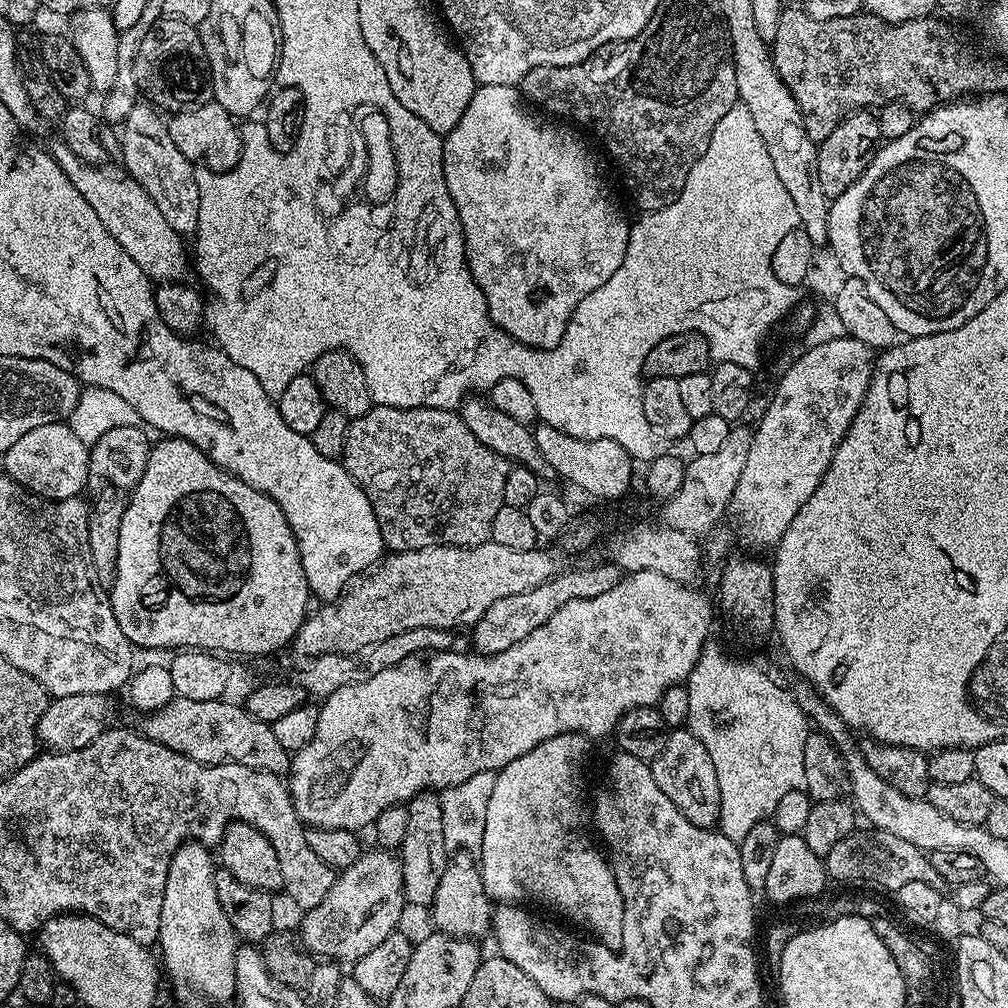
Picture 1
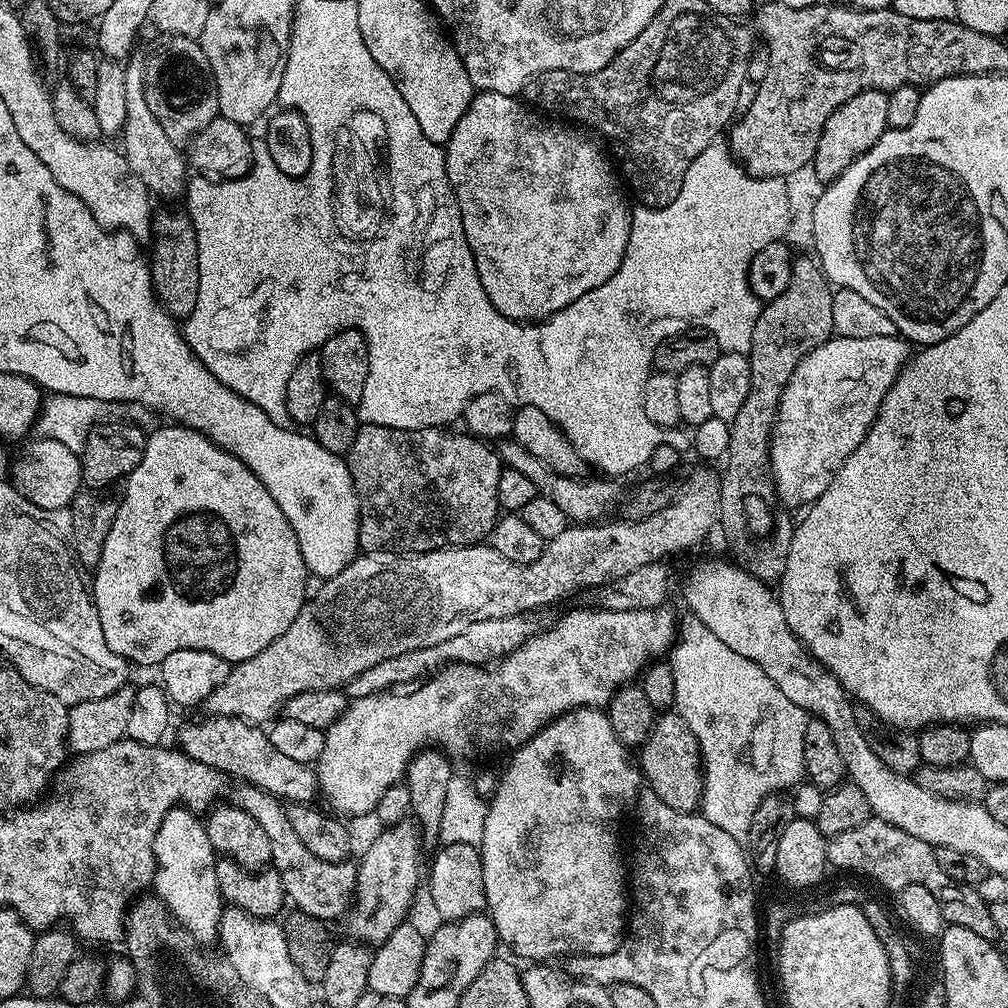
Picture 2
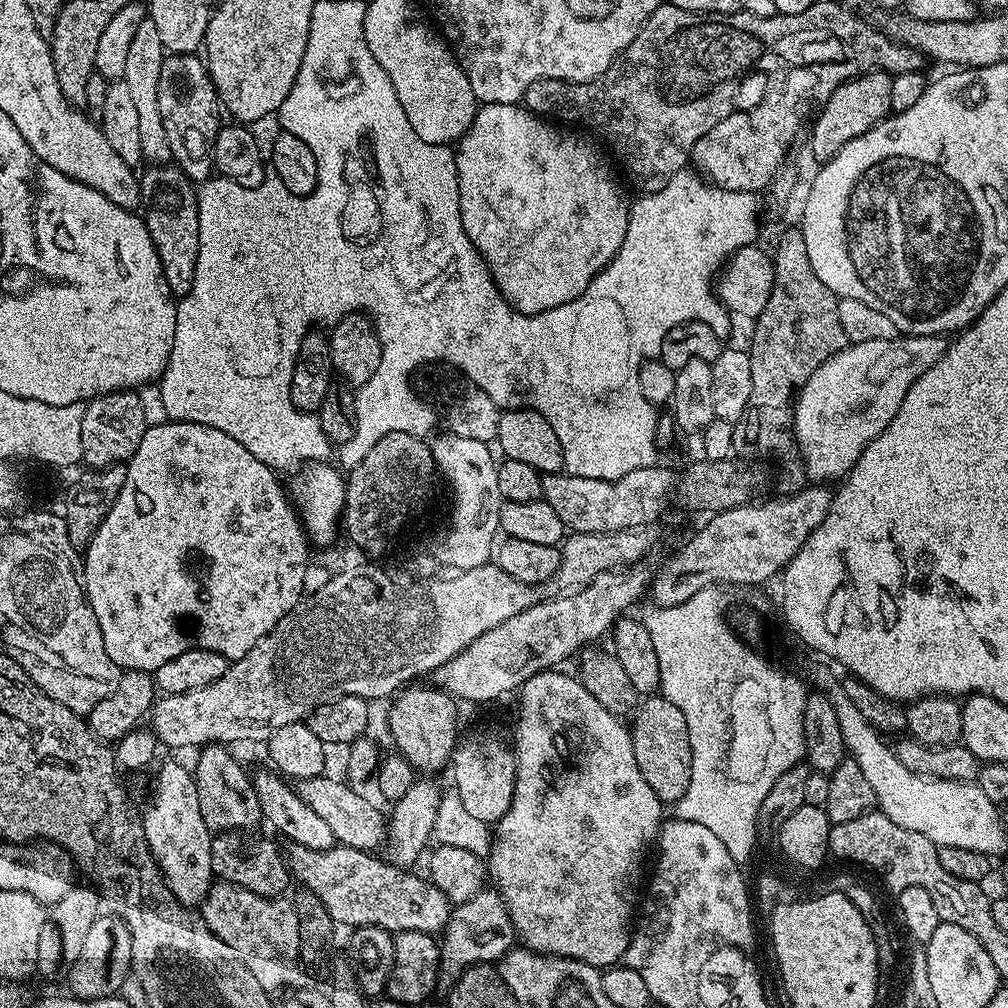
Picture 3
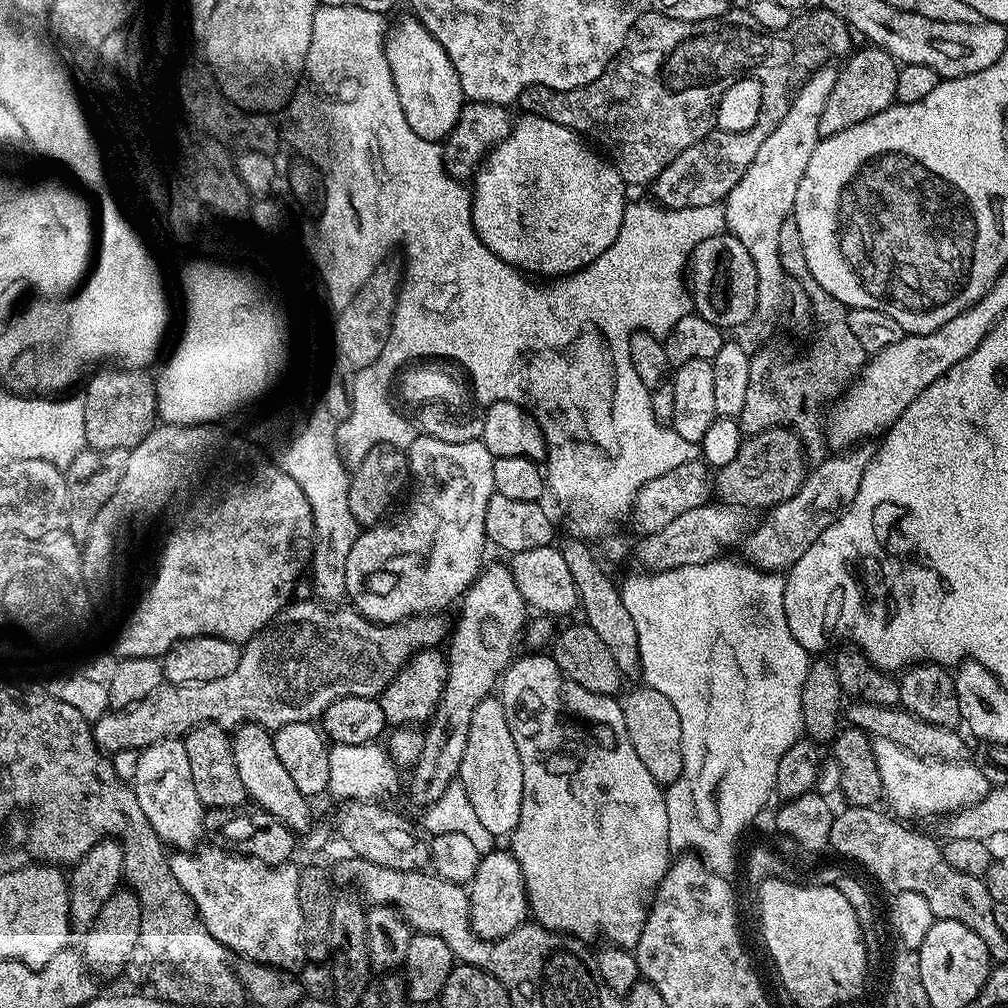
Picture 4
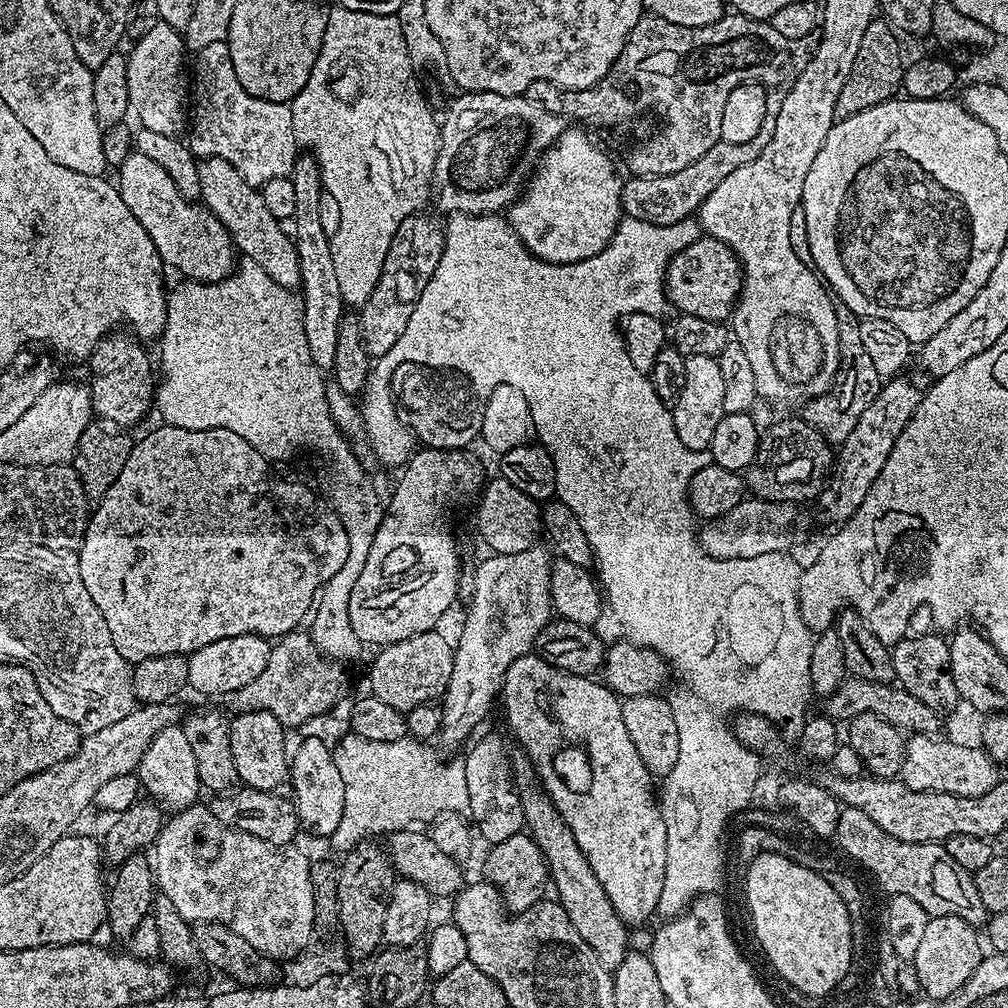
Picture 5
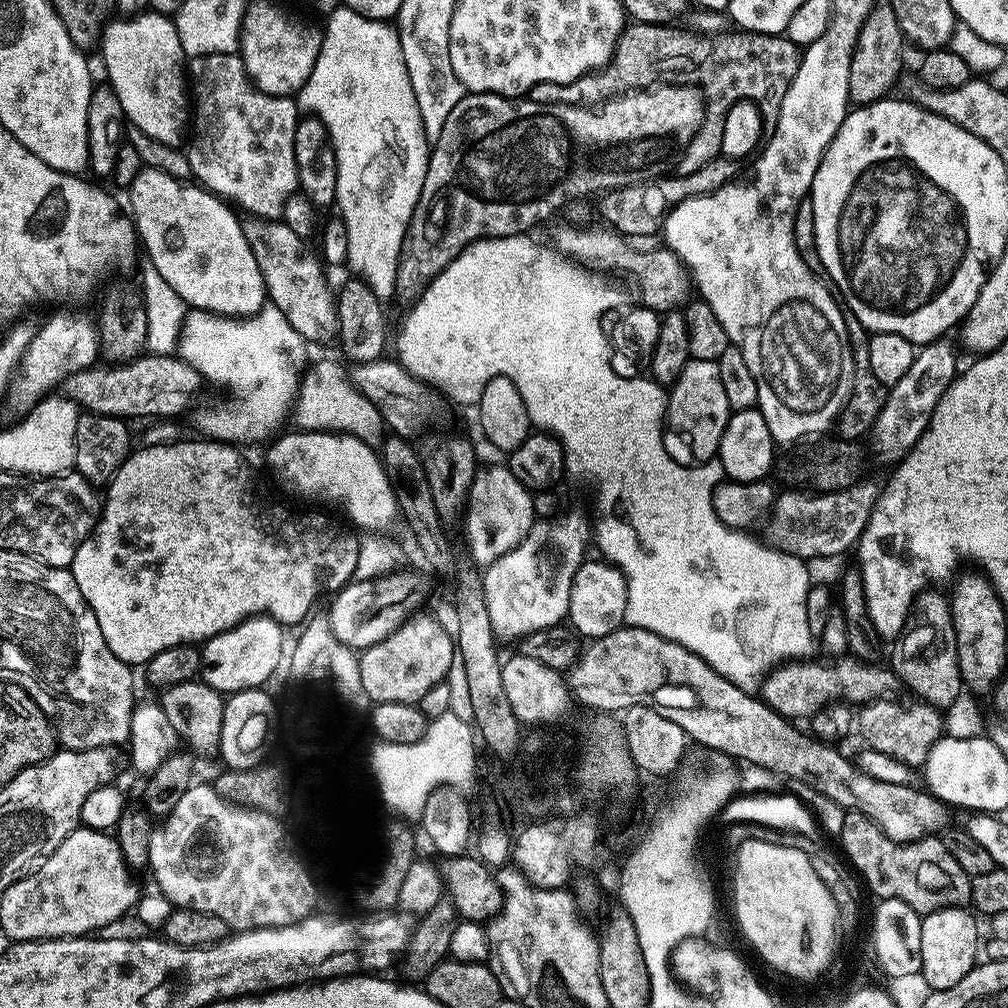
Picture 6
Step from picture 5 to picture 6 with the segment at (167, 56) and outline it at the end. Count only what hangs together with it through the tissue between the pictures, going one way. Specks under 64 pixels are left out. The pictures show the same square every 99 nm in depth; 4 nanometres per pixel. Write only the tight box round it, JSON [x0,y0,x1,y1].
[102,10,190,148]

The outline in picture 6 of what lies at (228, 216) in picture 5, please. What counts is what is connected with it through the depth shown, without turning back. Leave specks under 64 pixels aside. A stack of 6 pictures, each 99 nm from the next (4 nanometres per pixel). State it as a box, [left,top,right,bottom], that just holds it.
[243,218,338,342]

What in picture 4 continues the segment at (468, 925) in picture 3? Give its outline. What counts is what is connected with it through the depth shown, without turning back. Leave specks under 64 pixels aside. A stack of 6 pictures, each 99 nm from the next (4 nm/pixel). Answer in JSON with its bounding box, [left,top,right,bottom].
[467,850,529,940]

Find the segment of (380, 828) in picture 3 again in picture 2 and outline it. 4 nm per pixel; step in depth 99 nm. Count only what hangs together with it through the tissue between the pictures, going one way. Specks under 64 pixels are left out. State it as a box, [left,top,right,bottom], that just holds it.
[179,715,319,805]

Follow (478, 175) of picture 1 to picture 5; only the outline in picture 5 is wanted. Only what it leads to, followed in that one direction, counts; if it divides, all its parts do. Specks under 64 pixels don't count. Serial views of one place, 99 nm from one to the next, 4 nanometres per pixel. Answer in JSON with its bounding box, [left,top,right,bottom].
[506,130,622,264]

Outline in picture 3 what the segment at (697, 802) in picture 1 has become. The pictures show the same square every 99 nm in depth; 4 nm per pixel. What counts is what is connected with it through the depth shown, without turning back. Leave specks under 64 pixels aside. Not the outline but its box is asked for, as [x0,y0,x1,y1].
[630,694,692,805]

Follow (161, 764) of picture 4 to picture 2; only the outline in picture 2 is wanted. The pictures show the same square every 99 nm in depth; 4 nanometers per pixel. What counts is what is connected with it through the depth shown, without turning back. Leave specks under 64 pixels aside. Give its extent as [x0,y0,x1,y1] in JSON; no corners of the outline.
[155,806,226,945]

